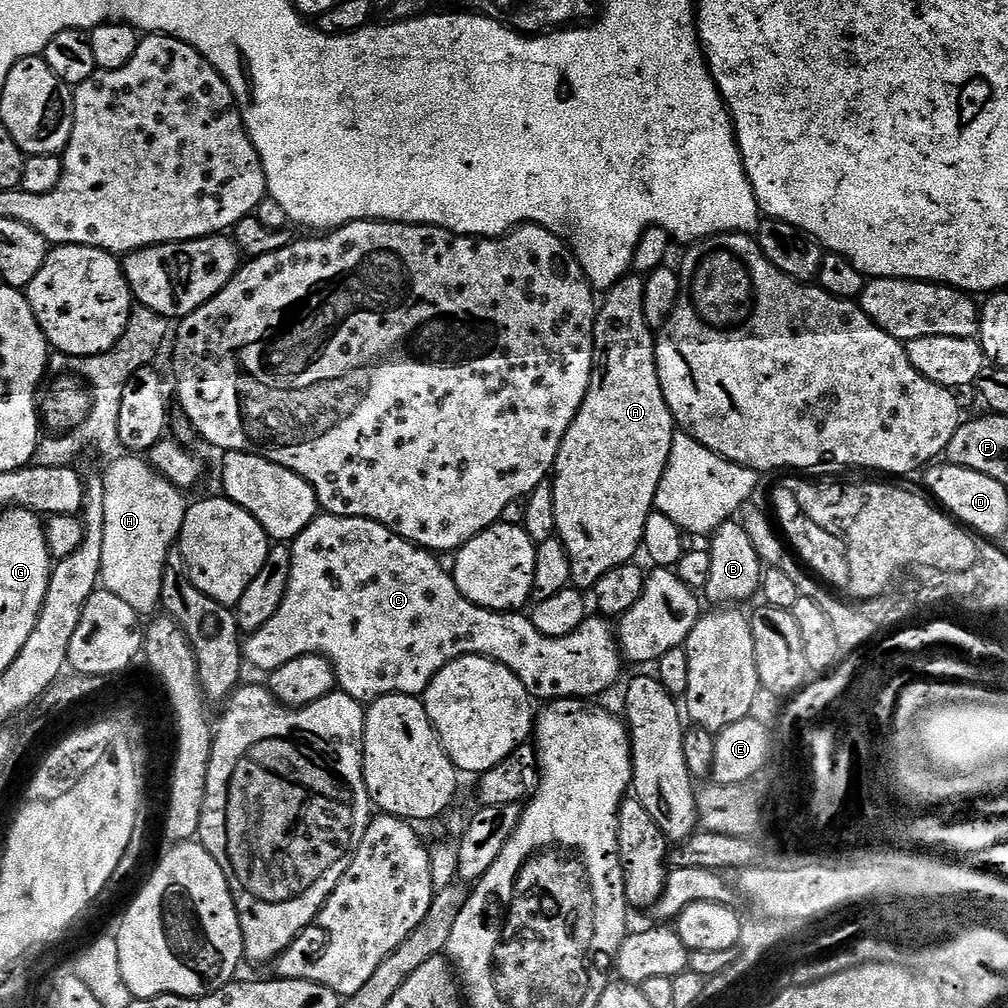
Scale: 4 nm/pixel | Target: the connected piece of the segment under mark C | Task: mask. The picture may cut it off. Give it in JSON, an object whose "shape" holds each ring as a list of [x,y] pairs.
{"shape":[[[320,514],[301,530],[296,539],[291,541],[290,547],[292,549],[292,561],[290,562],[290,582],[288,583],[286,594],[282,598],[274,618],[270,618],[270,622],[266,622],[259,630],[251,633],[242,644],[242,655],[245,661],[249,665],[253,664],[254,667],[261,668],[264,674],[270,674],[278,666],[282,666],[299,656],[309,654],[324,656],[332,664],[332,668],[336,672],[336,683],[339,691],[361,702],[371,702],[383,696],[392,696],[396,692],[403,696],[420,696],[427,690],[428,683],[432,681],[433,676],[460,656],[485,656],[491,660],[497,660],[497,662],[509,668],[519,678],[522,686],[526,686],[529,696],[540,702],[592,698],[588,696],[596,696],[599,692],[606,691],[620,676],[622,653],[618,647],[617,637],[614,635],[613,625],[611,628],[608,625],[611,623],[607,619],[595,618],[596,620],[592,620],[592,618],[588,618],[570,634],[565,636],[544,636],[533,626],[531,619],[519,611],[491,612],[488,608],[470,603],[458,590],[452,574],[442,574],[433,553],[426,548],[420,548],[416,544],[411,544],[410,541],[402,539],[401,536],[394,534],[386,526],[382,526],[373,520],[354,518],[353,516]]]}

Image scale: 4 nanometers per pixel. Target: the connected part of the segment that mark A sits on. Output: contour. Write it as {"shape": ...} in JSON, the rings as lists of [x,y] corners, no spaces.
{"shape":[[[640,274],[623,276],[616,285],[607,289],[608,296],[599,305],[596,313],[596,329],[594,338],[594,354],[592,355],[592,377],[590,386],[586,390],[586,398],[574,418],[574,422],[566,430],[562,438],[562,446],[556,455],[554,475],[551,477],[552,494],[554,496],[554,522],[556,523],[556,536],[563,542],[564,550],[568,555],[571,583],[581,590],[590,590],[610,570],[629,563],[635,552],[641,551],[644,542],[644,527],[646,518],[654,511],[656,503],[656,491],[660,485],[662,474],[666,470],[666,462],[670,458],[670,446],[672,445],[672,433],[677,431],[678,425],[672,412],[666,406],[666,398],[662,394],[662,386],[656,369],[656,336],[653,329],[648,327],[644,317],[644,282],[645,277]]]}

